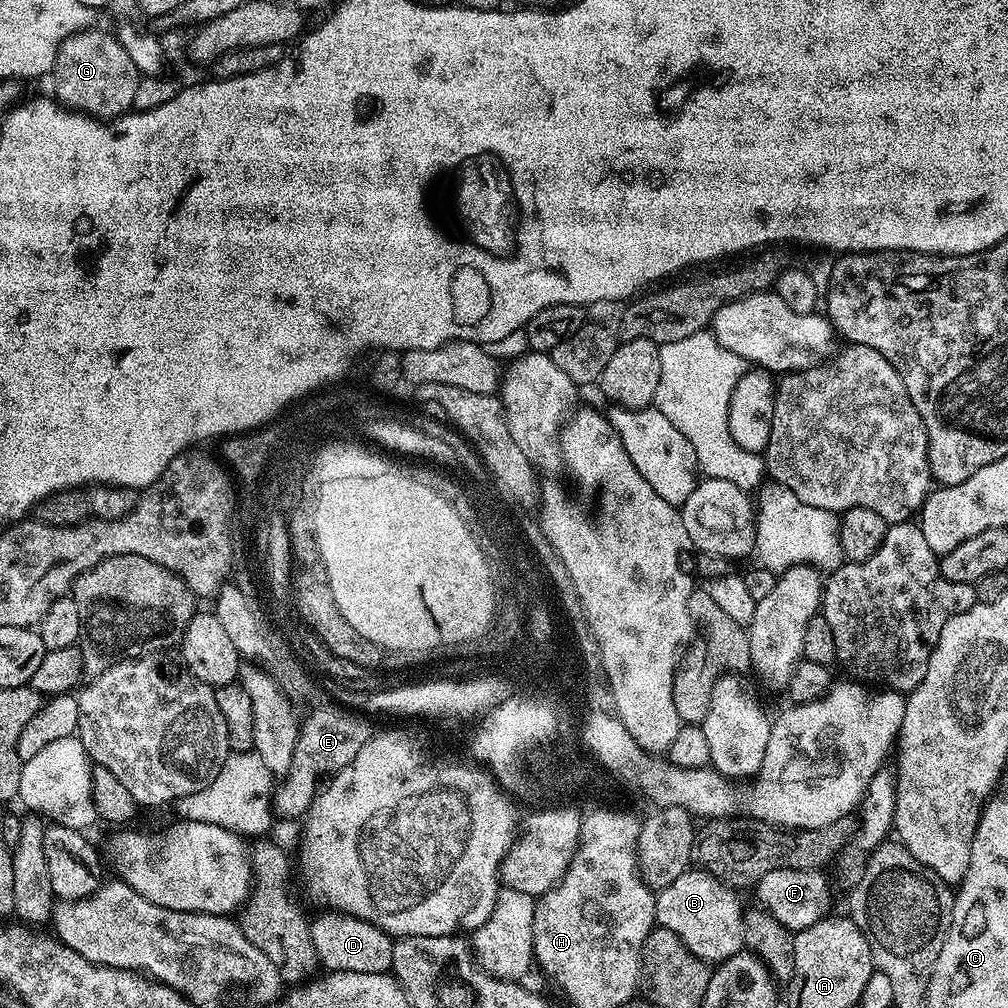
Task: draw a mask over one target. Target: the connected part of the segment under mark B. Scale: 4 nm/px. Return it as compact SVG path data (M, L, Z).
M689 868L656 895L655 914L659 927L678 934L683 944L700 960L717 964L743 951L744 905L731 885L701 868Z

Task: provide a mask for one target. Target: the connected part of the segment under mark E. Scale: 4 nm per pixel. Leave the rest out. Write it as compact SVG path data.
M325 706L314 709L305 720L303 717L298 742L294 746L294 758L290 758L290 766L287 772L283 773L281 780L284 781L281 784L279 781L271 793L271 811L284 820L299 821L307 816L308 807L312 805L312 799L321 783L320 775L323 772L335 774L350 762L354 762L358 750L362 750L362 746L366 746L366 742L372 739L373 735L374 728L369 721L329 711Z

